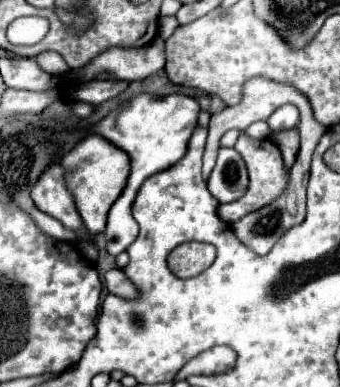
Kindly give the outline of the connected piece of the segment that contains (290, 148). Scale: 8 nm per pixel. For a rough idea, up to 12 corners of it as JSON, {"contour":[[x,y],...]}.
{"contour":[[298,129],[276,131],[270,139],[278,145],[286,169],[300,149]]}

